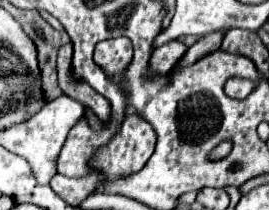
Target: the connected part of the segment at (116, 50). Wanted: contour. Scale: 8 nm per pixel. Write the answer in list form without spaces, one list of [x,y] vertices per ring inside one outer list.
[[[113,38],[103,40],[95,48],[95,64],[111,78],[113,82],[119,82],[123,78],[123,70],[131,64],[133,58],[133,46],[129,38]]]

